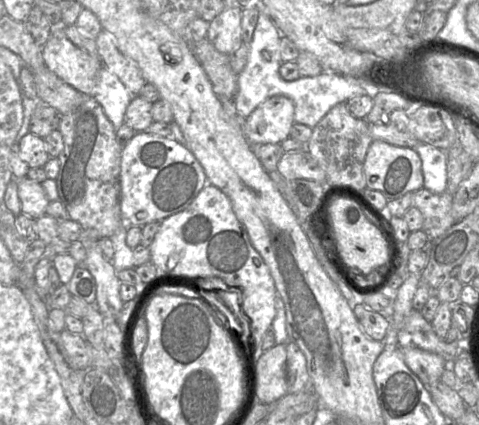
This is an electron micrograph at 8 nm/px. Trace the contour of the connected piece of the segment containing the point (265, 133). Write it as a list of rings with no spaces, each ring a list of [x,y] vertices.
[[[272,96],[247,116],[243,134],[252,146],[280,144],[289,137],[294,121],[294,103],[285,96]]]

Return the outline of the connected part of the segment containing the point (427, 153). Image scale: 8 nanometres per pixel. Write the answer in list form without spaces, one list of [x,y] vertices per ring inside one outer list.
[[[418,143],[413,148],[420,156],[424,188],[434,194],[441,194],[447,187],[447,151],[442,151],[426,143]]]

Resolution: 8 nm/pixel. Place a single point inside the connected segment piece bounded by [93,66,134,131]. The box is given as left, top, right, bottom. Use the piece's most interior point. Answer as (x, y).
(110, 92)

